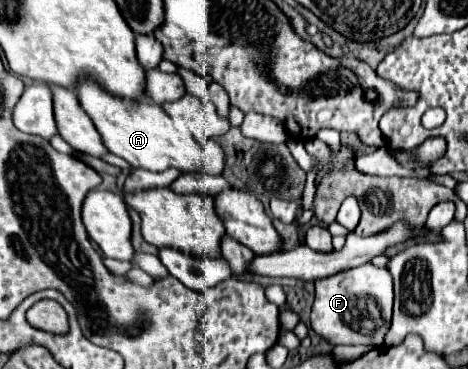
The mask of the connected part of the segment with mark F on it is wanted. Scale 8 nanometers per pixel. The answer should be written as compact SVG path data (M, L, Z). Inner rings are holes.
M365 264L359 268L333 274L333 278L321 278L315 282L315 302L311 310L311 328L333 346L337 344L361 344L383 346L389 332L393 310L393 280L387 268L375 268ZM369 300L379 308L379 318L371 318Z

